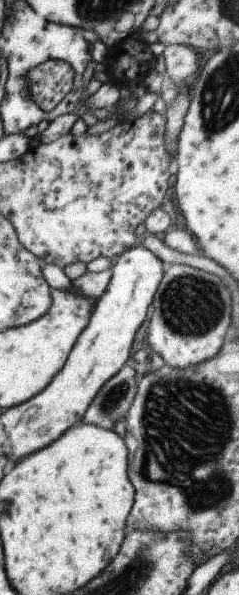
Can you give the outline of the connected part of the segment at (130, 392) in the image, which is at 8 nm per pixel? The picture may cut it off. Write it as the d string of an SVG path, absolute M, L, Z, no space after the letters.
M132 362L123 365L119 373L99 389L80 421L85 425L98 425L110 430L118 421L125 421L137 393L141 372L142 369Z

